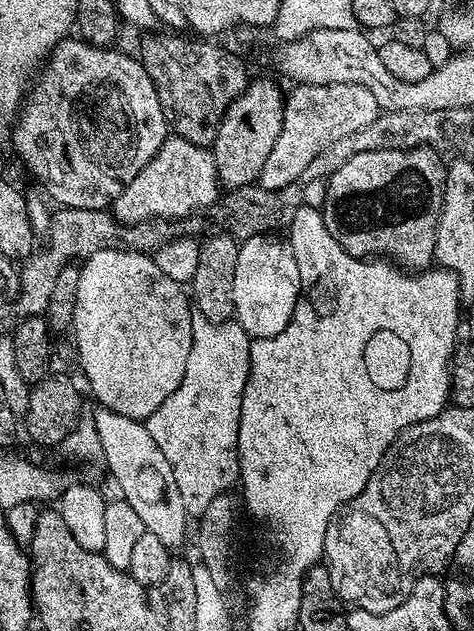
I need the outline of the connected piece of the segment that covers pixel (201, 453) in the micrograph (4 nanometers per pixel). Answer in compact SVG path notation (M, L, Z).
M192 310L192 353L188 353L188 369L184 369L184 381L145 419L145 425L153 440L160 445L161 452L172 465L177 488L184 499L190 517L201 516L218 495L227 494L230 486L239 482L238 477L238 434L240 433L240 405L244 385L250 372L250 345L252 338L236 321L213 323L204 313Z

